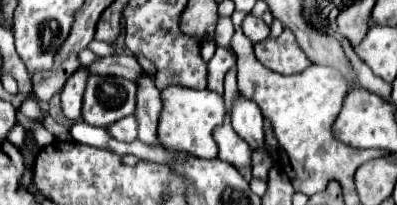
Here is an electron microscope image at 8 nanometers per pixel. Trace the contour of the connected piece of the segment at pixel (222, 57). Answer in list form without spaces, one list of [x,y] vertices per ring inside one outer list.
[[[217,48],[215,56],[209,62],[209,84],[207,84],[207,88],[223,96],[223,78],[231,66],[235,66],[235,54],[229,48]]]

